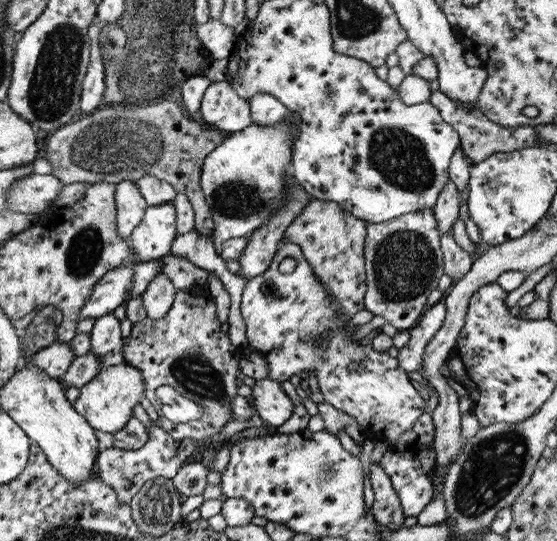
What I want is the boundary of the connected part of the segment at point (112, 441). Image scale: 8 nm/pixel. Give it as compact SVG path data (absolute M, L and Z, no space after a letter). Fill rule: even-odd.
M134 415L124 428L116 432L95 431L99 442L99 452L104 452L108 448L140 449L147 443L149 437L149 428Z

